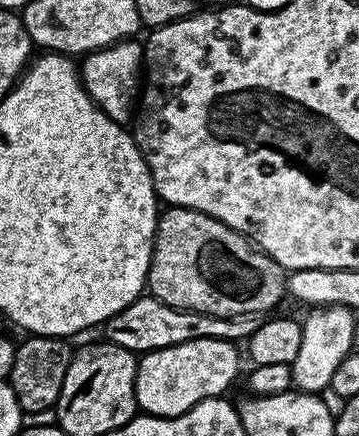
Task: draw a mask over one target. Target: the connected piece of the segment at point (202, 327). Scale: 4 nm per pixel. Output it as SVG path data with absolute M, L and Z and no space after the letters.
M143 294L133 300L128 307L120 310L104 325L105 339L135 354L160 350L164 346L176 346L196 338L216 338L231 342L245 342L256 331L260 323L257 315L252 316L209 316L203 312L186 312L183 308L173 308L164 302Z

